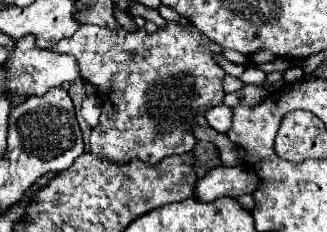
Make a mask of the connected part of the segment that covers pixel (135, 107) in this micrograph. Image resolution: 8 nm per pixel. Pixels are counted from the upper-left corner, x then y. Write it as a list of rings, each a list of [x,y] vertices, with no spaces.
[[[169,23],[167,29],[159,29],[149,35],[145,29],[137,29],[135,33],[125,31],[109,31],[107,27],[97,25],[81,25],[73,37],[59,41],[51,47],[55,53],[69,53],[77,59],[81,77],[97,87],[97,97],[103,103],[101,121],[91,131],[91,153],[107,157],[113,163],[125,163],[133,157],[155,165],[167,155],[181,155],[193,149],[197,139],[189,123],[195,123],[193,117],[197,113],[205,113],[207,109],[223,103],[221,81],[225,71],[215,63],[213,53],[221,53],[221,47],[207,37],[203,37],[193,25],[177,25]]]

